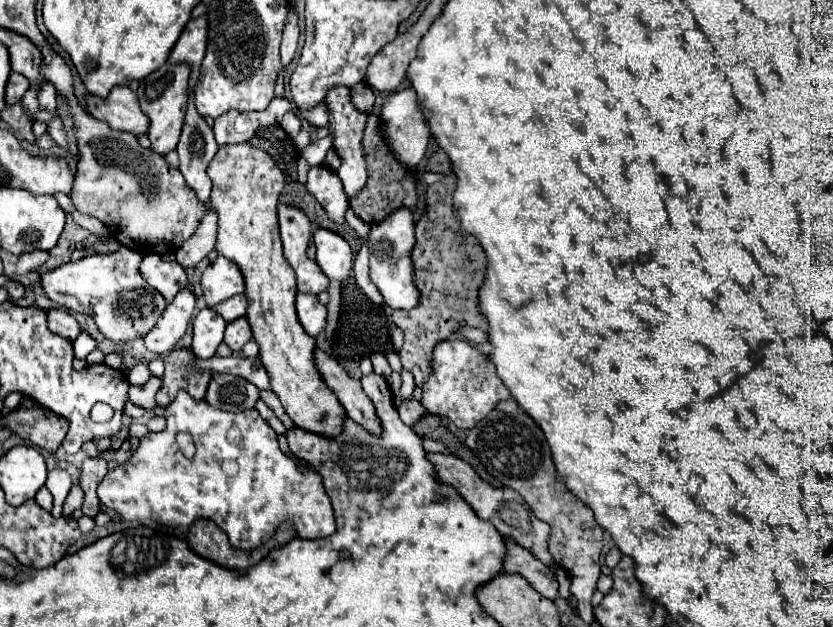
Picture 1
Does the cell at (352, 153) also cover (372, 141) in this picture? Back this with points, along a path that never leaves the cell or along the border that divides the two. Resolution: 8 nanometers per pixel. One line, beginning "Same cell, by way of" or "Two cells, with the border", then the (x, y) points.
Two cells, with the border (349, 198), (357, 195), (367, 182), (368, 175), (362, 140), (368, 115)

